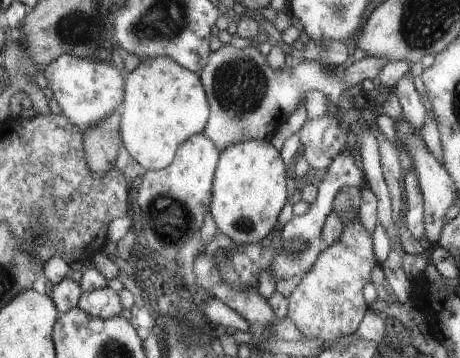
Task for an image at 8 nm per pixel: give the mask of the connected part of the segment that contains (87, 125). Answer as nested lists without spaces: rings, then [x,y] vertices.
[[[62,55],[51,61],[44,69],[48,76],[48,85],[52,89],[53,97],[68,121],[72,125],[80,127],[81,131],[88,131],[98,121],[104,121],[104,117],[112,115],[122,103],[124,95],[124,79],[117,67],[112,67],[106,60],[94,63],[94,59]]]

